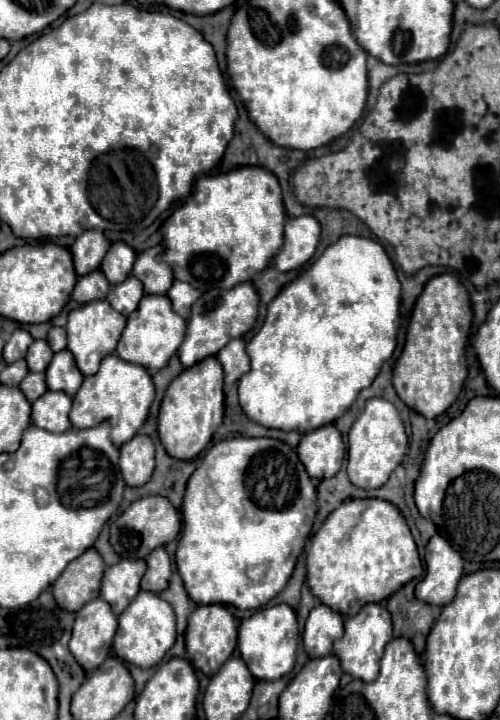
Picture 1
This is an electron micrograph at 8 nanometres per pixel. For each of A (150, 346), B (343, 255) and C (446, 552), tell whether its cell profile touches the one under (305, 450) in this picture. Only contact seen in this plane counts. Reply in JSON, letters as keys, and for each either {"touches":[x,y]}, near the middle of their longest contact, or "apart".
{"A":"apart","B":{"touches":[318,427]},"C":"apart"}

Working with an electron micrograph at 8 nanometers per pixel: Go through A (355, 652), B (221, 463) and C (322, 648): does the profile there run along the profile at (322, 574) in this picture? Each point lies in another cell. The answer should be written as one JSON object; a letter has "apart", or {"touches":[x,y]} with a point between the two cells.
{"A":{"touches":[369,603]},"B":{"touches":[307,540]},"C":{"touches":[332,609]}}

